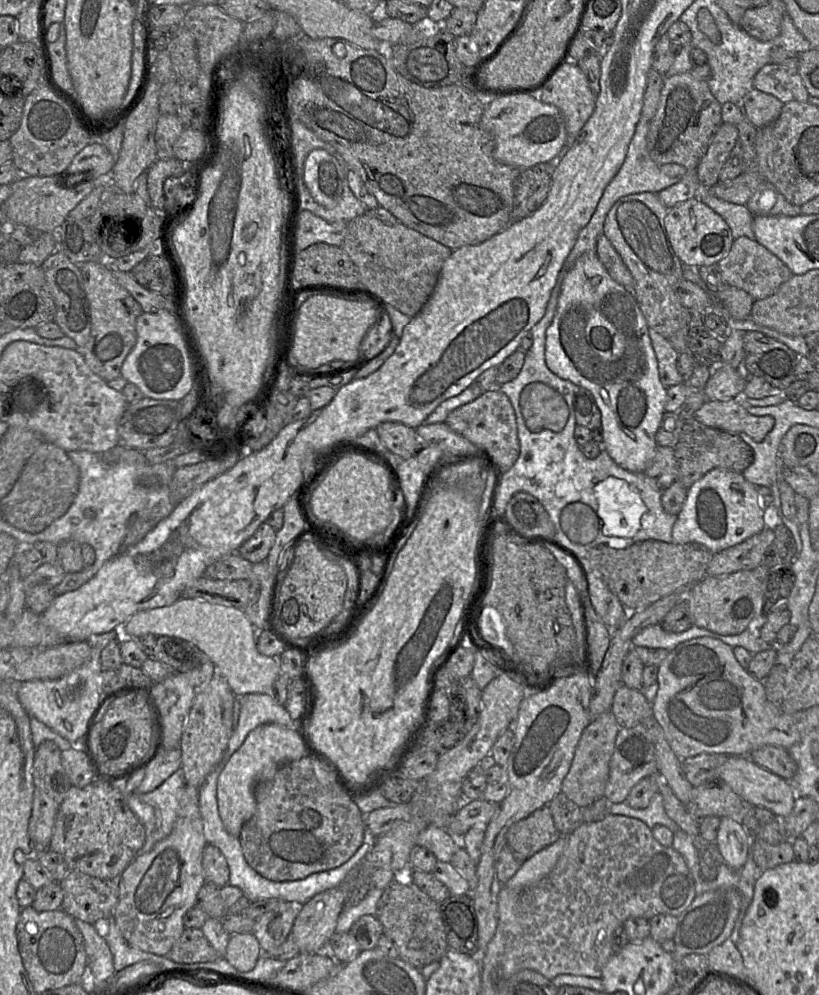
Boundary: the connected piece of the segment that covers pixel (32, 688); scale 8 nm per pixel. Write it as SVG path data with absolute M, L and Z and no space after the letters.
M112 631L110 633L105 633L89 639L88 641L92 646L89 660L69 674L55 680L27 681L21 683L17 689L16 695L22 707L30 715L30 717L36 718L38 721L42 722L47 727L59 734L61 737L68 740L71 744L78 745L84 736L86 726L91 716L99 707L104 697L105 693L102 691L103 670L100 662L100 655L104 646L111 640L115 639L115 635L116 632Z

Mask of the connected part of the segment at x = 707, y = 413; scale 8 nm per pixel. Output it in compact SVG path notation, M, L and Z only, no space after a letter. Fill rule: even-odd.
M743 396L740 399L728 401L707 400L695 412L694 418L706 426L732 434L746 433L756 442L762 442L775 425L775 420L771 416L754 416L750 414L743 403Z

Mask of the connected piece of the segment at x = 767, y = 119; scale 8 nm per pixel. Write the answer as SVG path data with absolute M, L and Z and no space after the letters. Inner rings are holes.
M752 88L741 101L744 119L759 129L779 117L783 103L775 96Z

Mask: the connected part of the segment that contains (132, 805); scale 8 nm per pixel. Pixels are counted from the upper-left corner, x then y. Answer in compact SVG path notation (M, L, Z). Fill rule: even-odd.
M180 768L154 791L127 796L129 808L145 829L145 842L137 855L149 852L171 833L179 815L179 801L185 786Z

